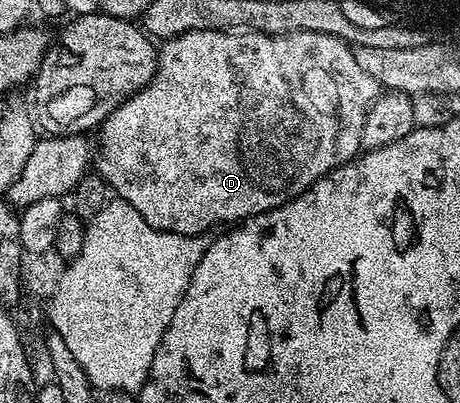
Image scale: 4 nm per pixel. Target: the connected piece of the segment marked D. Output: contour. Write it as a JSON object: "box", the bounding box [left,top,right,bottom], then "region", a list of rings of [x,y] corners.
{"box":[97,31,379,235],"region":[[[189,31],[161,44],[158,51],[158,71],[150,84],[135,91],[101,123],[102,160],[99,161],[97,170],[106,180],[109,190],[117,198],[132,205],[132,209],[136,209],[136,213],[140,213],[140,217],[144,217],[144,221],[148,221],[148,225],[152,225],[157,231],[201,235],[209,232],[209,227],[218,227],[221,223],[234,225],[252,215],[282,207],[288,200],[302,195],[317,179],[323,179],[335,167],[351,162],[362,147],[362,130],[370,104],[376,102],[379,94],[378,82],[368,77],[364,69],[360,69],[354,48],[328,33],[297,31],[291,35],[261,35],[259,31]]]}

